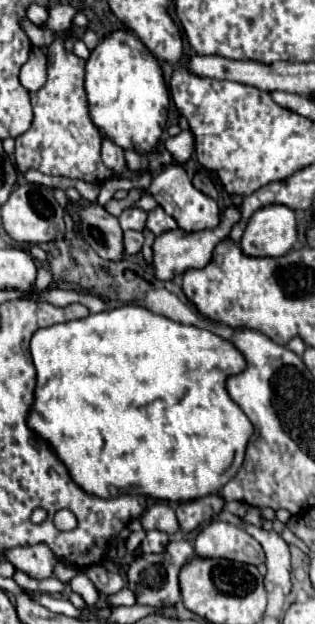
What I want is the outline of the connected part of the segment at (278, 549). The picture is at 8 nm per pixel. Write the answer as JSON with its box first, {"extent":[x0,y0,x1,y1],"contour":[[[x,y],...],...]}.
{"extent":[244,525,292,595],"contour":[[[244,525],[244,529],[260,541],[264,553],[266,553],[266,567],[268,573],[264,577],[266,591],[272,591],[274,587],[282,587],[282,591],[288,595],[292,589],[292,573],[290,573],[290,551],[288,543],[274,531],[266,531],[254,525]]]}

